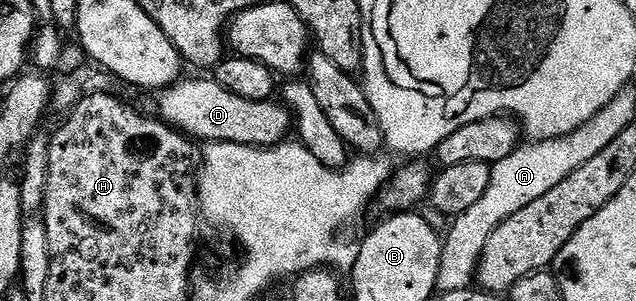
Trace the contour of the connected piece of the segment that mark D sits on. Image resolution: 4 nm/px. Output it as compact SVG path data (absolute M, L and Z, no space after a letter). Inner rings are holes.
M181 78L155 96L159 118L193 140L209 143L237 143L247 147L274 147L289 138L294 120L283 102L275 98L248 101L227 91L215 78Z

